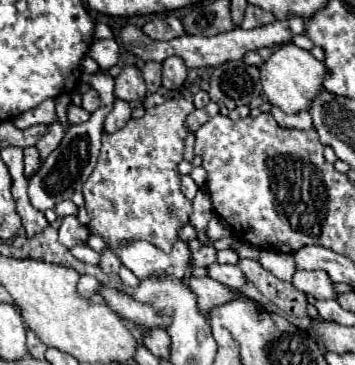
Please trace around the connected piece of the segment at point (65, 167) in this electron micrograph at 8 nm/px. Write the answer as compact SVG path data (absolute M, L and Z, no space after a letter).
M103 72L91 74L87 78L87 82L99 92L99 98L101 98L99 110L95 110L85 124L69 126L63 140L61 140L61 144L57 146L57 150L53 150L47 156L41 170L33 178L29 178L29 188L27 188L29 200L41 212L53 210L63 200L71 200L73 194L81 190L83 182L89 178L89 174L93 172L93 168L97 164L97 156L99 156L99 148L101 148L101 134L103 134L103 120L111 112L113 102L115 102L115 98L113 98L113 84L115 82L113 82L113 78L109 74L103 74Z

